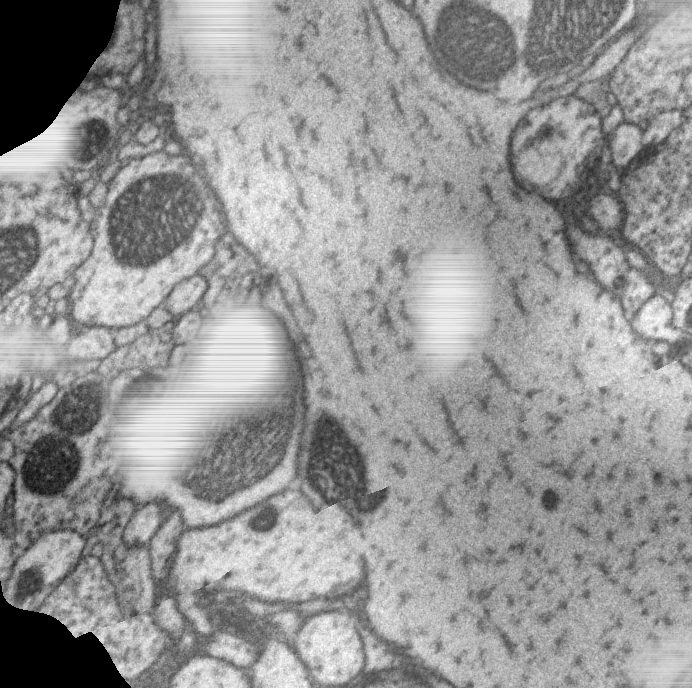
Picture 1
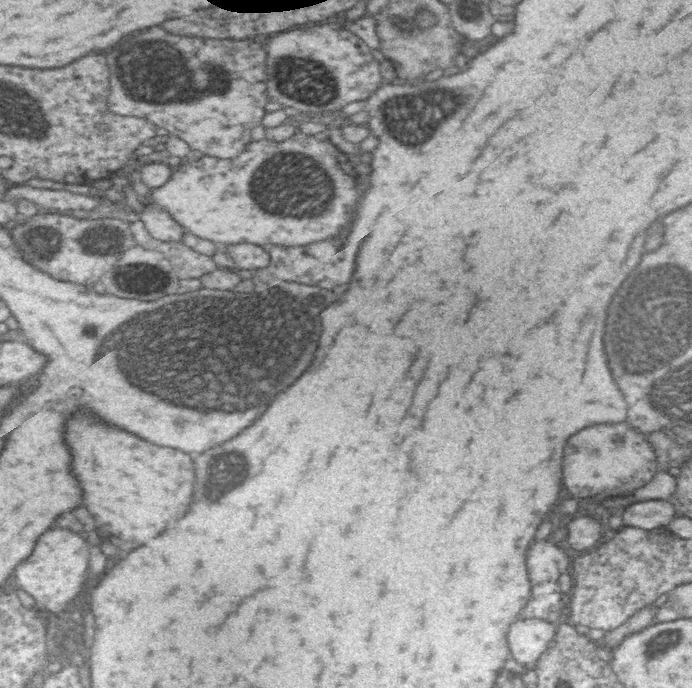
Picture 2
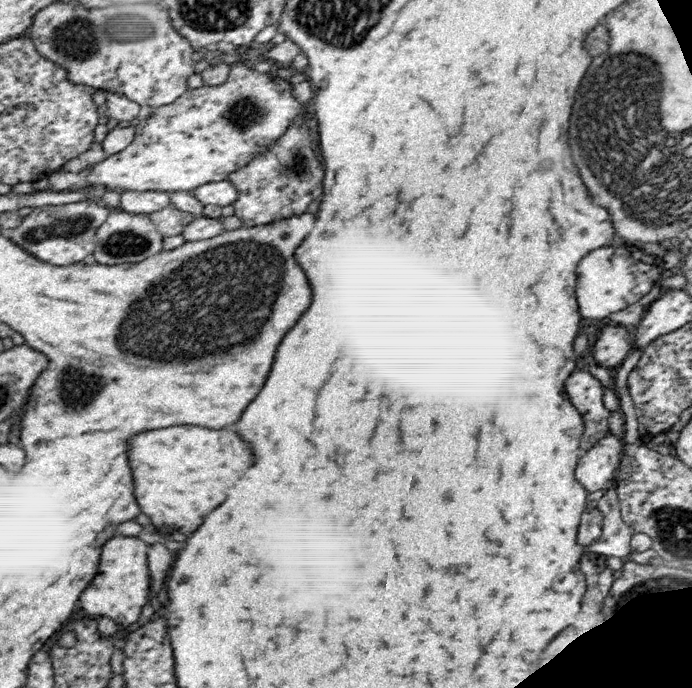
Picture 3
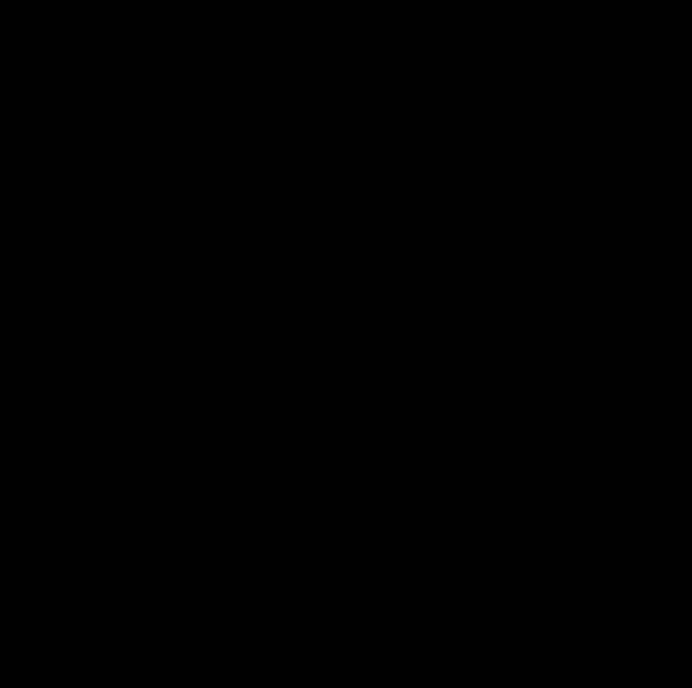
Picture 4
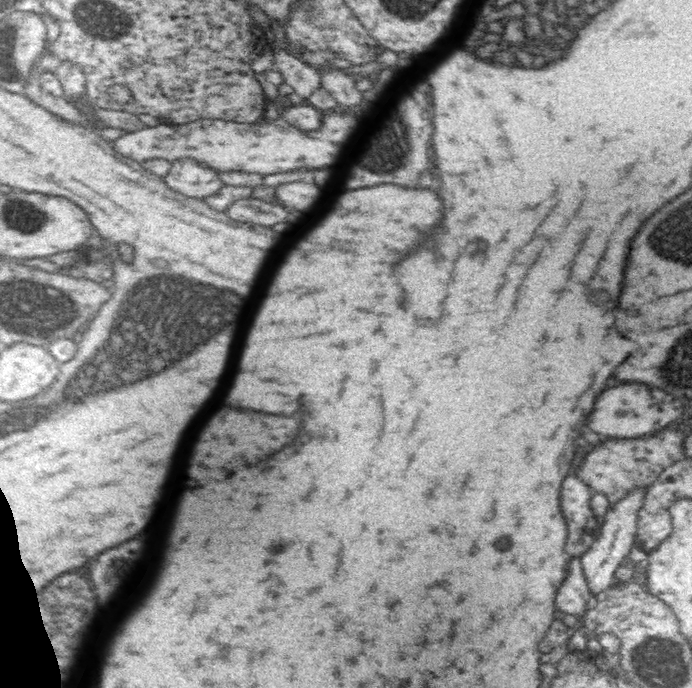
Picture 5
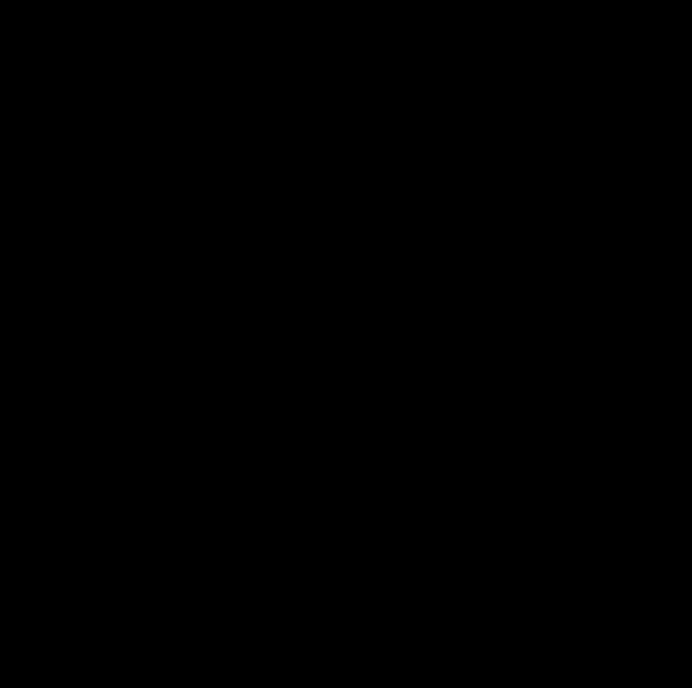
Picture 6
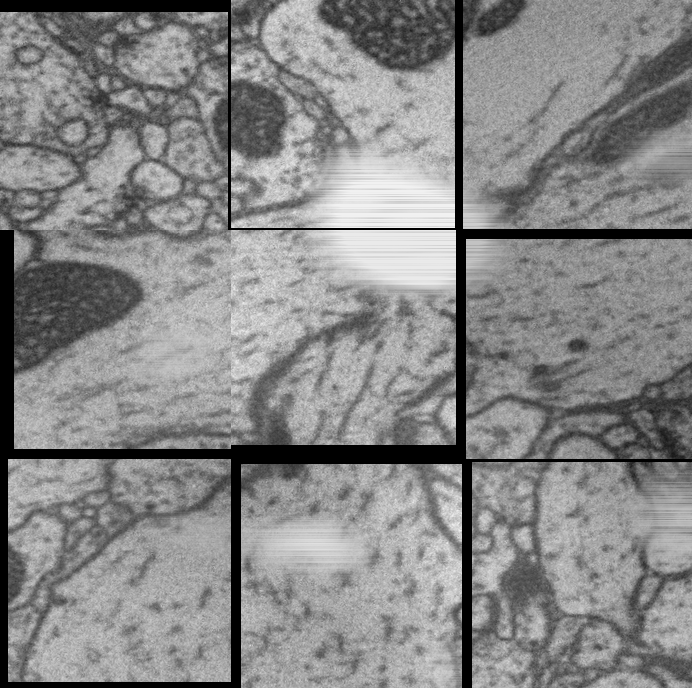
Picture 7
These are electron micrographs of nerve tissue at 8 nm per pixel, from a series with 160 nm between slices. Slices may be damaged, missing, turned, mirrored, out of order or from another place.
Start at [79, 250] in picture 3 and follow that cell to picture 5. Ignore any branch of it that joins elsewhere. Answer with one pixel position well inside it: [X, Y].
[188, 179]

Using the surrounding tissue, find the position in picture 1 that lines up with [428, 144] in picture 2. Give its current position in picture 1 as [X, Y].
[196, 87]

